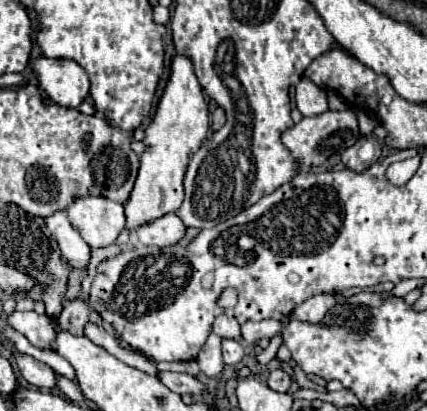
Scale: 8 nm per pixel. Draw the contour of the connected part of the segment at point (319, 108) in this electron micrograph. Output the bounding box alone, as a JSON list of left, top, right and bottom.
[295,78,329,116]

